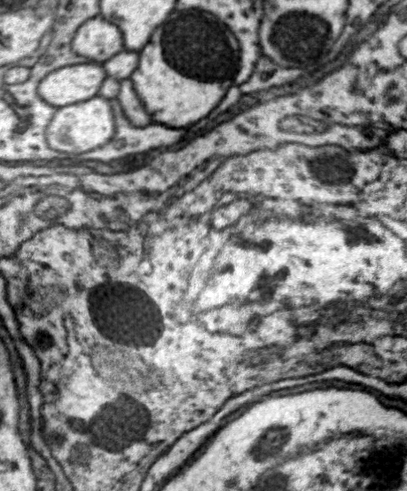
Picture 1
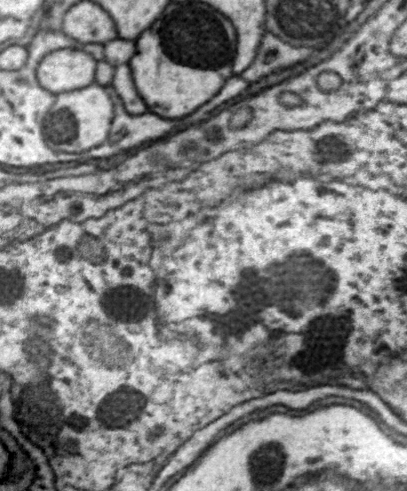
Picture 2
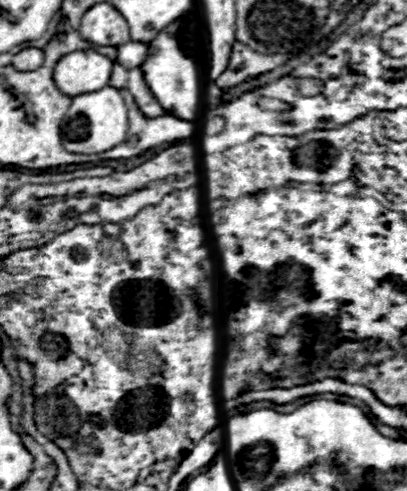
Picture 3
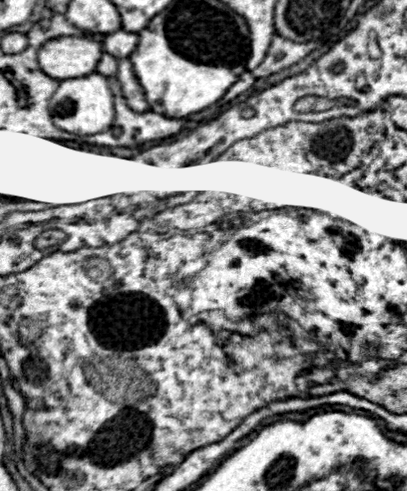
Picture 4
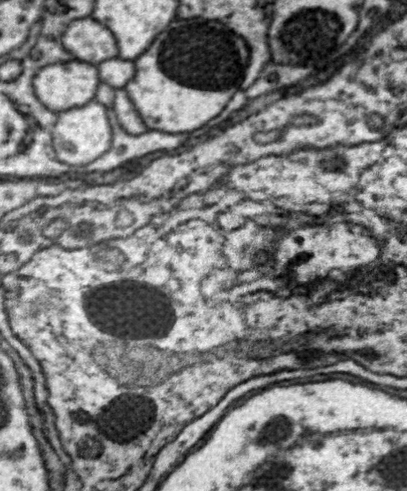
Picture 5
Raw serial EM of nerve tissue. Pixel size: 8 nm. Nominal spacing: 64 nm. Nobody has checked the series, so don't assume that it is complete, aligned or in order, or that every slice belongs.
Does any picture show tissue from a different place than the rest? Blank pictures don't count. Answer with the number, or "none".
none

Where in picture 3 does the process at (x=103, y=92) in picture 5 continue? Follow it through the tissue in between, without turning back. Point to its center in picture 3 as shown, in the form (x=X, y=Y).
(x=118, y=76)

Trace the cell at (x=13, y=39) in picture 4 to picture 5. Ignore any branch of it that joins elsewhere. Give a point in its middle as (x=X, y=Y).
(x=11, y=70)

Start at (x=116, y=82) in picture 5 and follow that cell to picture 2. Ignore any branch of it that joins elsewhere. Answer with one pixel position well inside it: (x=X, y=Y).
(x=120, y=52)

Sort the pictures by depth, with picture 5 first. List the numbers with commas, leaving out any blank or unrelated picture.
5, 1, 4, 3, 2

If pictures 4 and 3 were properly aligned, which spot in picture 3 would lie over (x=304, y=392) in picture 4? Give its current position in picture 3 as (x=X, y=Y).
(x=287, y=377)

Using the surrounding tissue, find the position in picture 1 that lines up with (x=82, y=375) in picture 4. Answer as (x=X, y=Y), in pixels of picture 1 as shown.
(x=85, y=355)

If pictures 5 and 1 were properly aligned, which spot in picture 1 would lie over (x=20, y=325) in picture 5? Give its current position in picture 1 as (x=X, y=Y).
(x=33, y=321)

